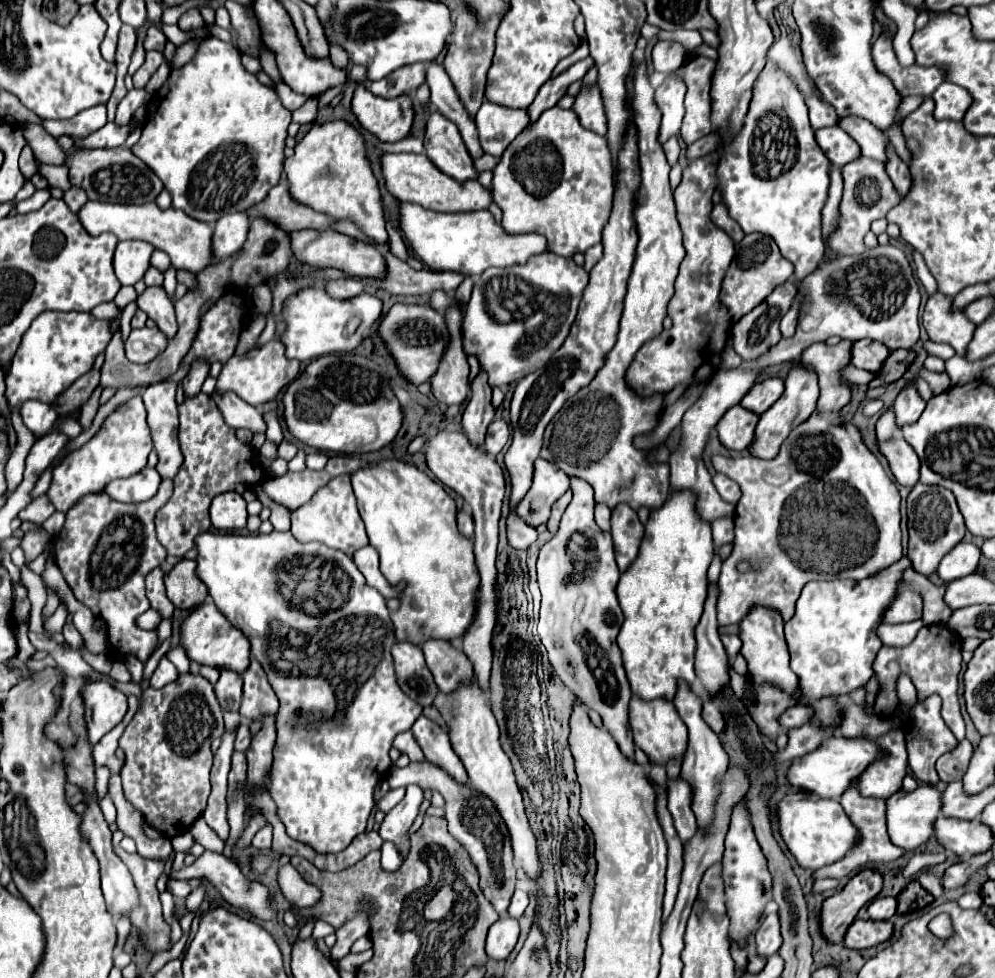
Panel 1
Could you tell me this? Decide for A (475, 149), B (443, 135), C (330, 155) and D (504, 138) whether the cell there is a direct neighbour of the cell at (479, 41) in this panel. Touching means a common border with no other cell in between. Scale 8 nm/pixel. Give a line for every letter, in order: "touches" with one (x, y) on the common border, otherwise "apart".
A: touches (455, 91)
B: apart
C: apart
D: touches (479, 108)

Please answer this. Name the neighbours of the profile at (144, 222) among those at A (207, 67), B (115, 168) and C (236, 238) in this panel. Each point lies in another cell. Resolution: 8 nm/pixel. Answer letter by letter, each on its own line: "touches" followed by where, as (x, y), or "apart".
A: touches (191, 216)
B: touches (121, 202)
C: touches (210, 245)

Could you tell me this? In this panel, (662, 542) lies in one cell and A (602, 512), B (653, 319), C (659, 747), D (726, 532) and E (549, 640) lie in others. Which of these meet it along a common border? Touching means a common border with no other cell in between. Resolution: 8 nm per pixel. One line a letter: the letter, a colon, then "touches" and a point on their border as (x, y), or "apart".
A: apart
B: touches (662, 503)
C: touches (652, 699)
D: touches (712, 534)
E: touches (618, 633)

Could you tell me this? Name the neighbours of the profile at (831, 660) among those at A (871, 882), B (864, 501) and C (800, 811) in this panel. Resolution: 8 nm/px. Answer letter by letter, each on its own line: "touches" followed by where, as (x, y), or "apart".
A: apart
B: touches (837, 578)
C: apart

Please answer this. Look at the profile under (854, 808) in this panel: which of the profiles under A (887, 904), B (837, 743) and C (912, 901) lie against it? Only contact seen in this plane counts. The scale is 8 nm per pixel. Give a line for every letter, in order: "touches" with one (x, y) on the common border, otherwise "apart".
A: apart
B: touches (846, 789)
C: apart

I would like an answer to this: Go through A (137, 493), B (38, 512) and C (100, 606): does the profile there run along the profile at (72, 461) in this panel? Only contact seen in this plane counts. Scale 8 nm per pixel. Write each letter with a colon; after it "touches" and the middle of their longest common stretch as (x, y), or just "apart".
A: touches (124, 477)
B: touches (50, 501)
C: touches (85, 497)

